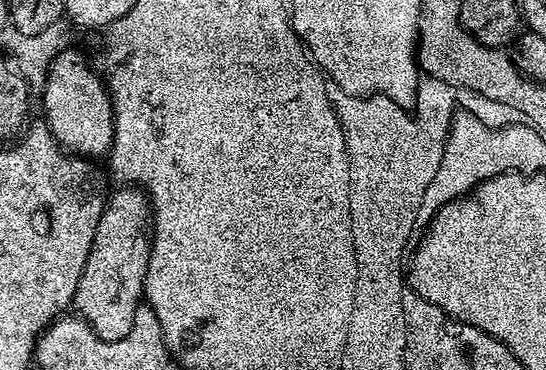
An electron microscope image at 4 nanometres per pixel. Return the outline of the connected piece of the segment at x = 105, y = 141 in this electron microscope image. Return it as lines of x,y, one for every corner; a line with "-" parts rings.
63,51
50,62
50,70
46,74
46,83
41,85
42,108
46,111
44,123
59,144
71,154
83,158
105,157
114,141
114,107
110,101
110,90
105,79
97,71
90,69
90,64
78,52

